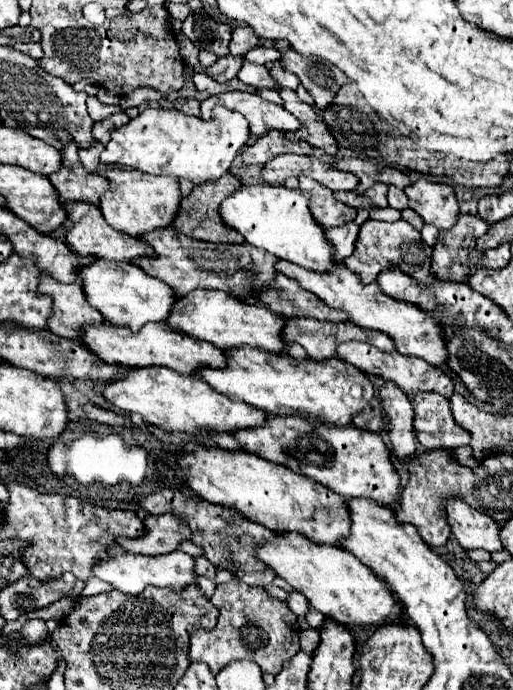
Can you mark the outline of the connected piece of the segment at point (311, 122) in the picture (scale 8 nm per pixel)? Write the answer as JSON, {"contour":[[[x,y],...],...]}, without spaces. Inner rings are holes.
{"contour":[[[280,89],[280,95],[284,99],[284,109],[288,109],[294,117],[300,117],[302,127],[296,133],[286,133],[286,139],[294,137],[294,141],[308,141],[312,147],[322,149],[326,155],[336,155],[338,145],[332,137],[328,125],[322,119],[320,111],[314,111],[314,107],[302,103],[294,91]]]}

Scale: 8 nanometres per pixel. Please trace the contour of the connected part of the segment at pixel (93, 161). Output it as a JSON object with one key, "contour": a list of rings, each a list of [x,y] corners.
{"contour":[[[96,142],[94,145],[84,147],[84,149],[80,149],[80,151],[78,151],[78,155],[80,155],[80,163],[84,165],[84,169],[86,169],[86,171],[96,173],[96,171],[100,171],[100,169],[106,169],[106,167],[98,161],[103,150],[104,146],[101,143]]]}

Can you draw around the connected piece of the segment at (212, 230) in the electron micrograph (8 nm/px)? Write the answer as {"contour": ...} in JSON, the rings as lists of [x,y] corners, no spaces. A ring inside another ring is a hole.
{"contour":[[[228,173],[224,177],[220,177],[218,181],[214,183],[202,183],[202,185],[196,185],[194,191],[182,201],[180,205],[180,213],[178,217],[174,219],[174,229],[186,237],[192,237],[192,239],[198,239],[198,241],[210,241],[210,243],[244,243],[242,241],[242,235],[234,233],[232,229],[226,229],[222,219],[220,219],[220,203],[240,187],[240,181]]]}

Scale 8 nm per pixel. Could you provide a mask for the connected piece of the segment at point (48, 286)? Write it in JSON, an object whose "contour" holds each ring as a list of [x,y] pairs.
{"contour":[[[44,275],[38,281],[38,293],[52,299],[52,317],[48,319],[48,329],[58,337],[76,339],[80,337],[78,329],[82,323],[102,323],[104,317],[92,309],[84,297],[84,291],[78,281],[58,283],[50,275]]]}

